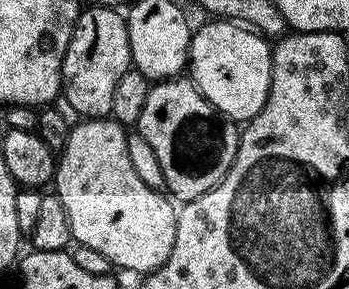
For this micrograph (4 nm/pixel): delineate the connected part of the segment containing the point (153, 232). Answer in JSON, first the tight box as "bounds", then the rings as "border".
{"bounds":[53,117,177,273],"border":[[[110,117],[83,119],[70,128],[67,144],[57,159],[53,191],[65,209],[72,240],[78,246],[97,249],[97,253],[109,257],[116,268],[150,273],[165,265],[169,253],[173,253],[177,207],[163,191],[149,189],[149,185],[137,177],[137,169],[133,169],[133,161],[129,161],[127,137],[123,124]]]}

